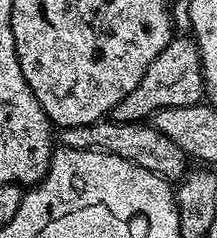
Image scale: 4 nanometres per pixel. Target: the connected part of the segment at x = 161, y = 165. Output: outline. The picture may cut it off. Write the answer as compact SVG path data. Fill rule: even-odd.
M101 119L94 123L86 123L82 127L61 128L58 133L58 141L65 149L118 155L138 167L146 167L146 171L156 173L165 179L183 178L190 165L189 158L182 151L182 147L178 147L178 143L174 143L174 139L166 139L166 135L162 135L162 131L158 131L150 123Z

